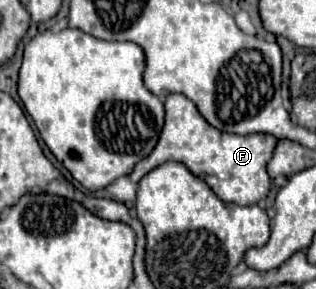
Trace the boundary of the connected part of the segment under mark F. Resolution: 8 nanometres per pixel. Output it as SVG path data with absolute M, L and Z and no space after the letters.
M169 94L165 100L165 124L159 136L159 144L153 148L151 156L139 160L131 174L127 176L131 182L139 182L149 170L157 168L163 162L181 162L203 180L223 202L233 202L239 206L257 204L267 196L271 188L271 180L267 174L267 162L277 144L275 136L269 134L247 134L237 136L229 132L221 132L205 122L199 114L197 106L185 98L183 94Z

